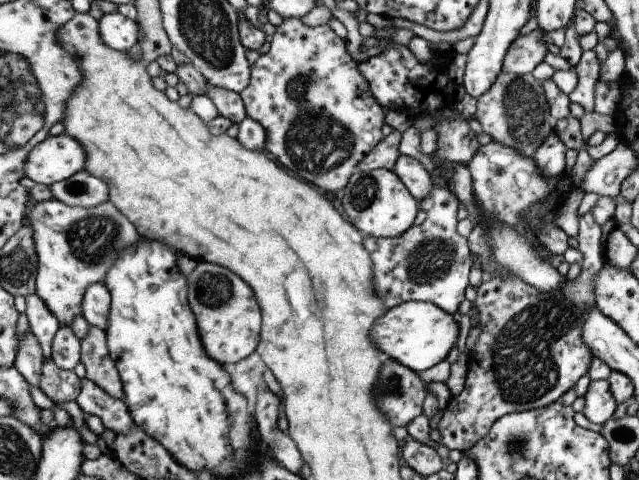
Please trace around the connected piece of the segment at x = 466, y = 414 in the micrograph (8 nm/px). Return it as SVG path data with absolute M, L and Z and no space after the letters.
M589 211L579 217L578 250L584 254L580 275L575 280L566 279L563 285L549 291L538 290L522 279L506 277L485 278L476 288L479 324L482 326L480 339L470 354L467 376L463 392L453 398L442 411L438 429L442 434L440 443L449 450L460 450L464 453L484 438L490 427L504 415L539 409L560 400L561 396L574 389L576 382L588 372L593 354L583 341L583 324L589 311L597 306L594 282L597 273L602 270L606 260L601 253L601 226Z

